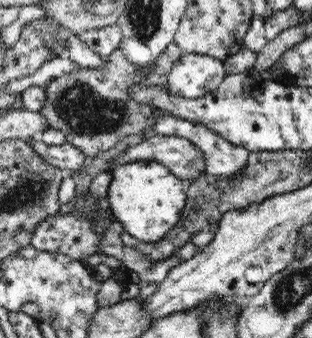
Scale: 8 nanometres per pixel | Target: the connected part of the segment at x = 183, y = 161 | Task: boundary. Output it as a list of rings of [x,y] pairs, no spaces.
[[[148,134],[139,144],[128,146],[122,154],[111,160],[110,173],[123,163],[135,161],[157,162],[167,167],[173,175],[183,179],[197,179],[205,173],[206,162],[202,149],[178,135]]]

